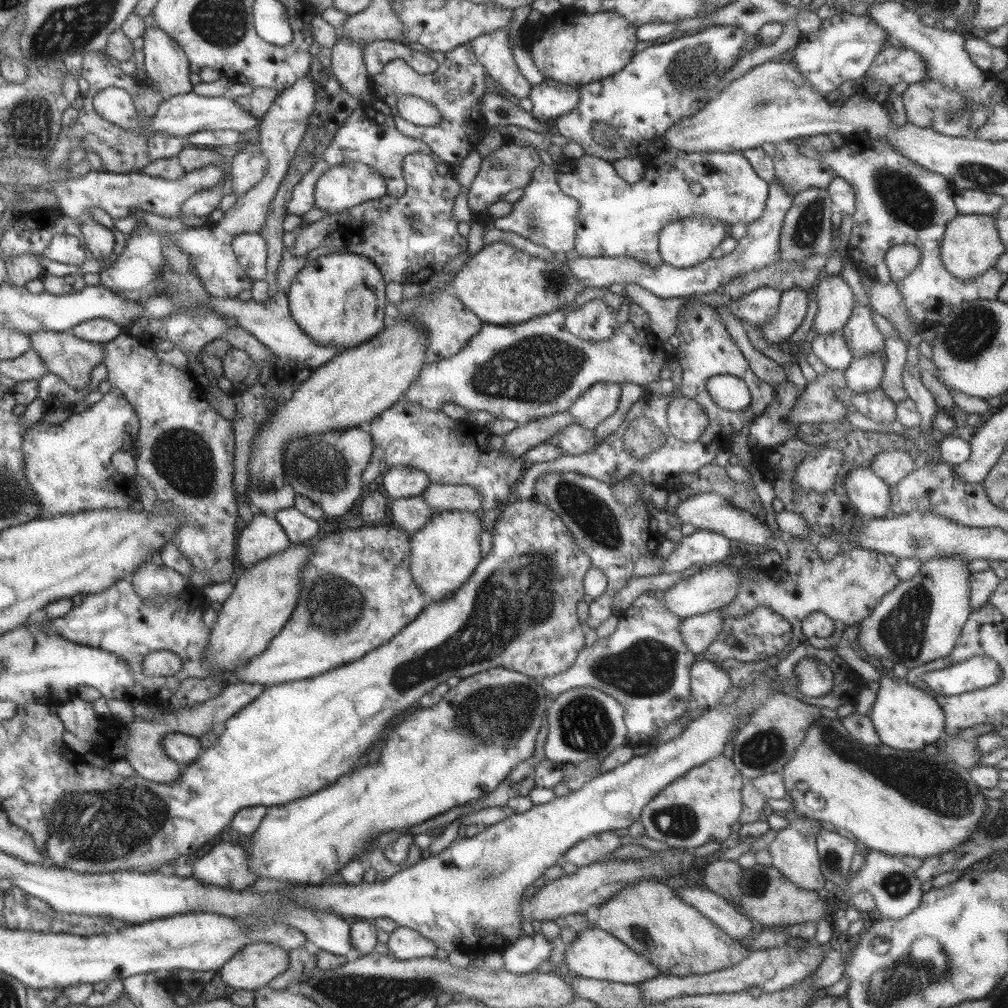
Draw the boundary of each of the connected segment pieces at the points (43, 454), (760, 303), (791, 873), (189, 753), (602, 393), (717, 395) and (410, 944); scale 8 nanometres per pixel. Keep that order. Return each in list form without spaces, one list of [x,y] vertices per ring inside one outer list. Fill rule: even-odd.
[[[113,387],[85,411],[69,412],[60,424],[39,421],[29,425],[22,434],[20,455],[24,462],[24,477],[40,512],[64,515],[111,508],[120,501],[128,505],[121,508],[123,510],[141,511],[135,478],[122,478],[110,461],[115,451],[133,451],[138,428],[135,411],[121,391]]]
[[[759,287],[740,298],[731,298],[728,306],[730,313],[749,322],[751,325],[767,324],[776,313],[780,303],[781,291],[771,287]]]
[[[793,819],[787,827],[776,831],[776,835],[766,850],[772,858],[771,866],[790,880],[795,886],[805,890],[816,891],[823,887],[824,878],[821,874],[820,858],[815,845],[815,834],[819,832],[819,823],[815,819]]]
[[[168,732],[160,738],[163,752],[178,765],[184,767],[197,759],[197,752],[202,748],[193,735],[180,732]]]
[[[595,383],[587,387],[568,408],[578,425],[593,430],[617,408],[620,383]]]
[[[714,375],[707,379],[707,392],[722,409],[742,411],[750,403],[750,392],[744,380],[730,375]]]
[[[405,925],[396,926],[386,939],[386,946],[394,958],[399,960],[434,957],[436,946],[415,930]]]

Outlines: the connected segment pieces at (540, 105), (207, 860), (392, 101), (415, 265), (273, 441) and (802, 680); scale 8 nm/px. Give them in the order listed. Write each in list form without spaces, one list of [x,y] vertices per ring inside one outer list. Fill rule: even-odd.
[[[545,82],[531,85],[529,90],[530,113],[537,122],[553,120],[557,116],[567,114],[579,103],[578,86],[561,83],[548,86]]]
[[[221,842],[193,860],[193,876],[205,884],[242,889],[257,880],[248,865],[248,852],[243,844]]]
[[[469,43],[455,46],[449,52],[429,52],[431,58],[438,64],[429,74],[415,72],[404,60],[390,60],[383,66],[381,72],[369,76],[370,90],[375,100],[382,101],[391,109],[390,120],[395,129],[403,136],[421,140],[435,156],[443,163],[450,165],[461,161],[479,143],[479,128],[487,128],[480,114],[480,100],[484,96],[487,74],[478,63]],[[401,96],[417,96],[437,108],[440,115],[435,126],[416,126],[401,119],[397,113],[396,102]]]
[[[411,152],[403,158],[402,179],[405,185],[401,196],[385,194],[348,208],[345,210],[347,222],[339,226],[337,231],[345,239],[349,253],[364,256],[375,264],[383,282],[422,284],[429,275],[443,270],[445,264],[466,252],[466,238],[457,234],[457,221],[451,213],[453,199],[459,193],[460,186],[450,173],[437,175],[433,158],[421,152]]]
[[[395,319],[393,324],[387,327],[383,327],[382,331],[379,331],[374,337],[371,337],[368,341],[363,341],[357,346],[349,347],[343,349],[339,354],[336,354],[334,357],[329,360],[329,362],[324,363],[319,366],[317,369],[313,370],[312,373],[299,385],[297,385],[292,392],[291,398],[280,404],[278,409],[269,417],[268,422],[262,428],[260,432],[255,437],[254,447],[252,448],[252,455],[249,461],[249,480],[247,487],[247,496],[249,503],[253,504],[255,508],[258,508],[259,512],[263,514],[272,515],[275,511],[284,508],[291,508],[294,506],[294,490],[292,489],[291,482],[287,480],[282,471],[282,450],[284,446],[288,443],[288,440],[293,440],[297,437],[304,437],[310,435],[311,433],[320,433],[320,432],[331,432],[331,431],[340,431],[346,428],[351,427],[365,427],[366,424],[374,417],[377,416],[380,412],[383,412],[386,408],[389,408],[393,403],[396,403],[399,399],[403,398],[404,392],[409,388],[409,385],[416,379],[416,376],[419,376],[419,371],[425,364],[425,351],[428,345],[428,336],[424,331],[424,328],[416,323],[415,319]]]
[[[802,658],[794,671],[798,689],[807,697],[825,696],[832,689],[832,672],[819,658]]]

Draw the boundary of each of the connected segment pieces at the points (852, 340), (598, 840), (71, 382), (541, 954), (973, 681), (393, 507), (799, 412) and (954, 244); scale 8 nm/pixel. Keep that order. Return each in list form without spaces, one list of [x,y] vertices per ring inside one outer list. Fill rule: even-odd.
[[[855,301],[848,321],[841,328],[841,335],[855,360],[875,353],[883,354],[884,336],[875,327],[871,313],[871,308]]]
[[[613,831],[598,832],[575,844],[562,856],[559,864],[567,861],[577,867],[584,867],[603,860],[607,854],[611,854],[620,846],[620,836],[615,835]]]
[[[37,331],[28,335],[31,348],[37,351],[47,372],[58,376],[71,388],[83,388],[89,382],[91,371],[102,363],[104,343],[92,343],[75,338],[69,332]]]
[[[539,932],[532,936],[523,934],[502,950],[503,968],[513,974],[527,974],[536,970],[543,960],[549,959],[555,949],[559,952],[564,949],[559,937],[549,940]]]
[[[972,656],[957,664],[926,672],[924,681],[929,690],[943,696],[953,696],[995,684],[999,677],[999,665],[993,659]]]
[[[417,495],[406,499],[393,499],[389,504],[389,512],[391,513],[392,522],[399,529],[412,532],[418,531],[423,523],[430,519],[431,515],[437,513],[431,510],[426,504],[422,496]]]
[[[826,369],[806,384],[797,402],[792,406],[790,423],[795,429],[801,423],[826,424],[845,417],[845,407],[837,399],[836,388],[846,391],[843,372]]]
[[[957,213],[957,216],[946,225],[939,247],[939,258],[942,259],[945,270],[957,280],[971,280],[994,266],[1005,251],[991,215]]]

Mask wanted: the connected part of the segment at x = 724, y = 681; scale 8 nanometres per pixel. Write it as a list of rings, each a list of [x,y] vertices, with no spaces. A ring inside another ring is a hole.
[[[705,659],[694,661],[690,668],[691,698],[687,702],[686,713],[717,707],[717,703],[731,685],[731,679],[723,664]]]

